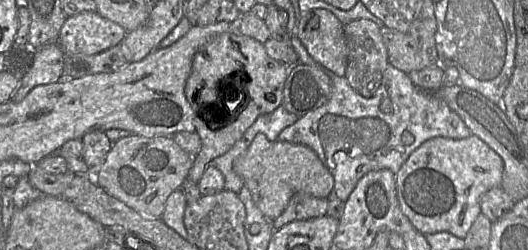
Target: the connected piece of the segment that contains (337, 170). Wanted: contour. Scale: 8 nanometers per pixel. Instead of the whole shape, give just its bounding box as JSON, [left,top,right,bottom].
[277,34,472,201]

